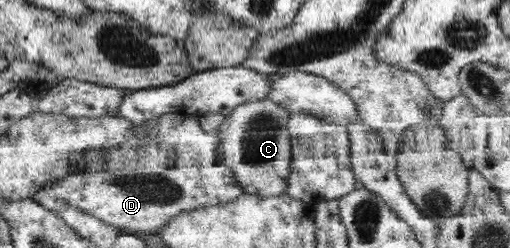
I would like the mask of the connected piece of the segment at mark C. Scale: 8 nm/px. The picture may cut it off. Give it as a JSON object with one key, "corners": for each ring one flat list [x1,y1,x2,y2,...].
{"corners":[[265,98,239,104,220,125,219,138,223,161,235,174,243,192,256,196,279,196,290,186,292,146,289,137,289,112]]}

